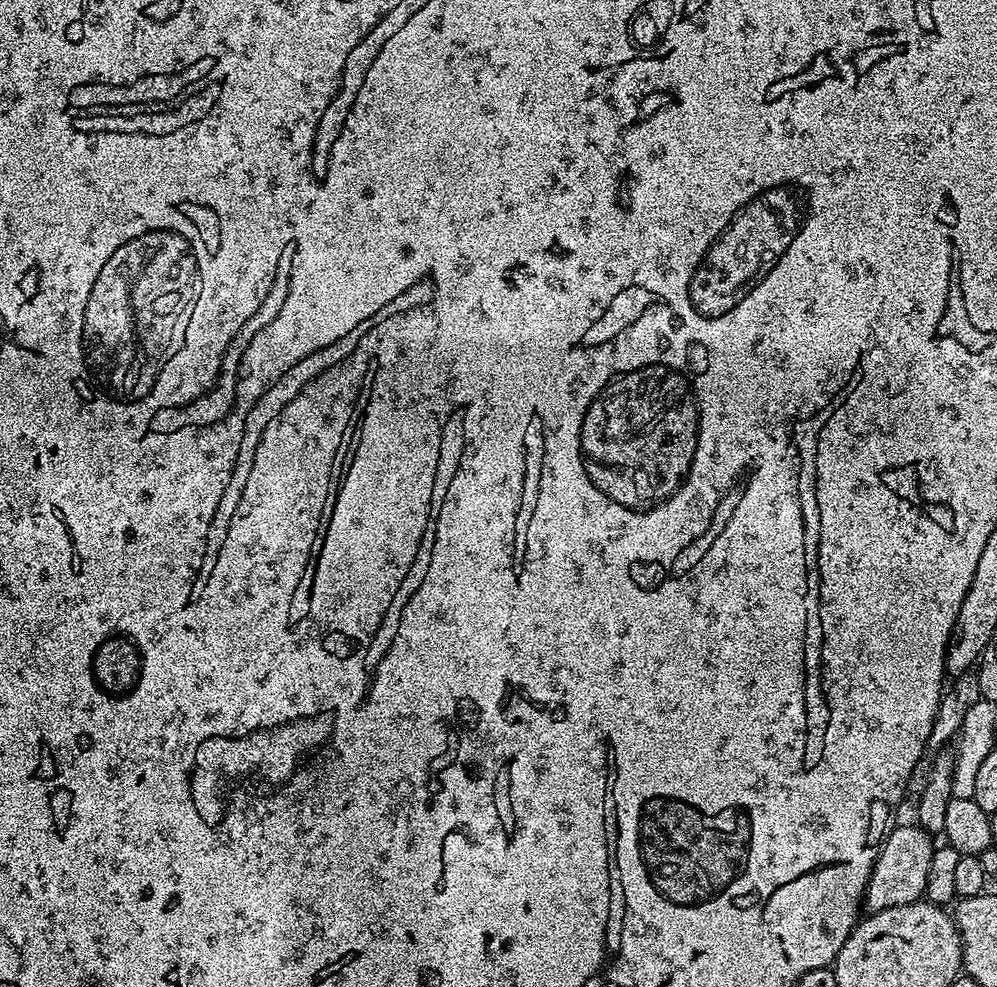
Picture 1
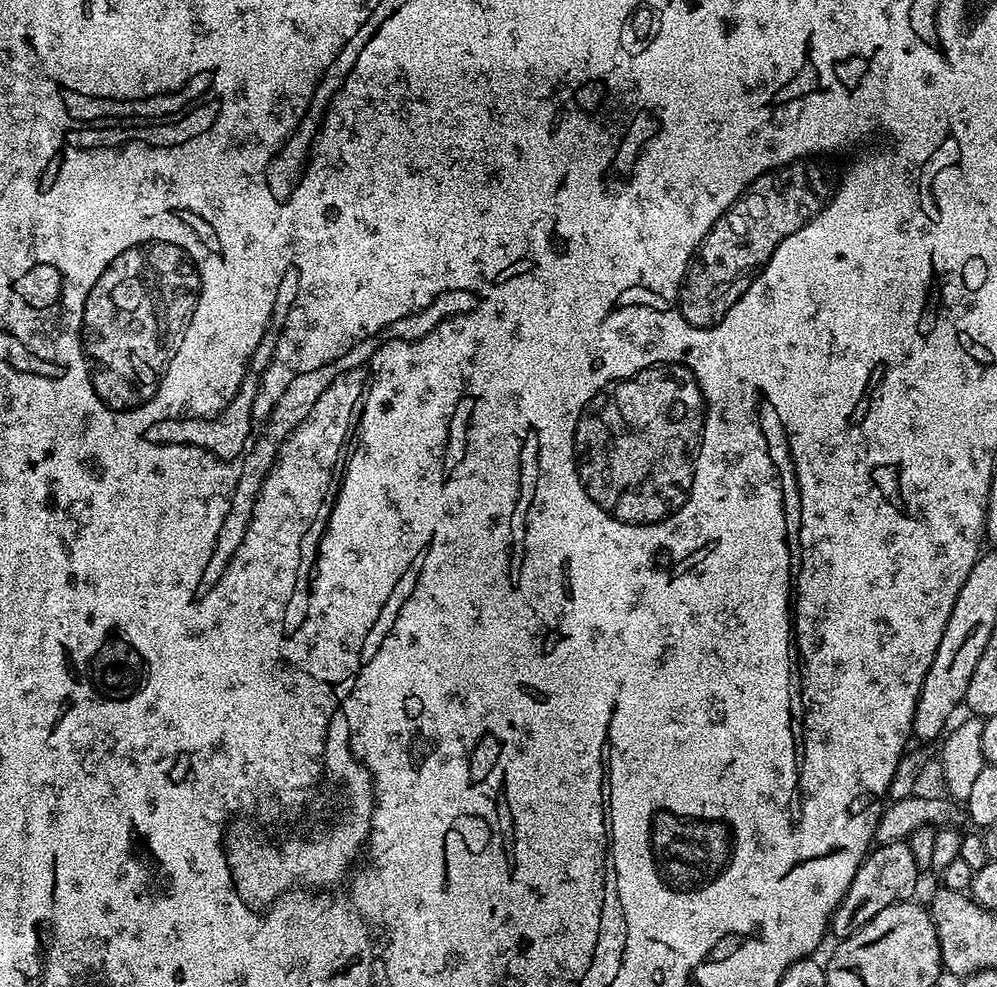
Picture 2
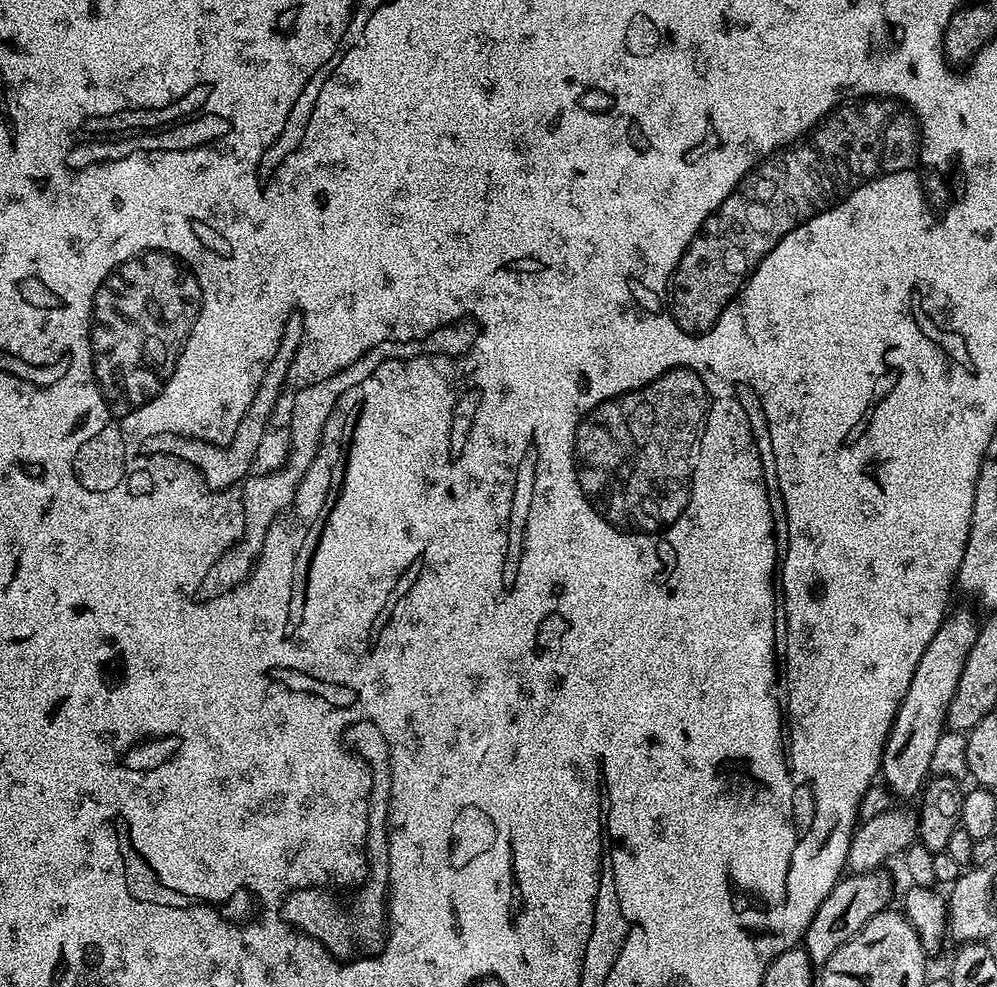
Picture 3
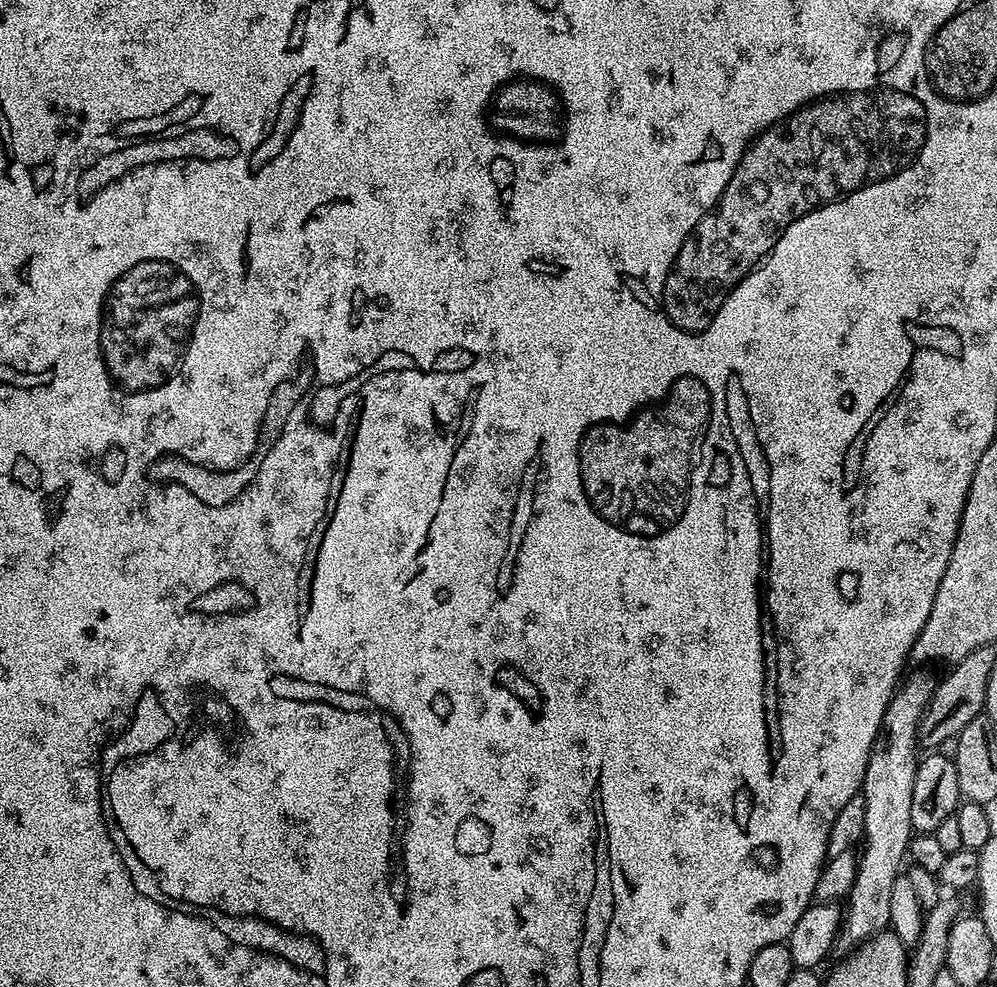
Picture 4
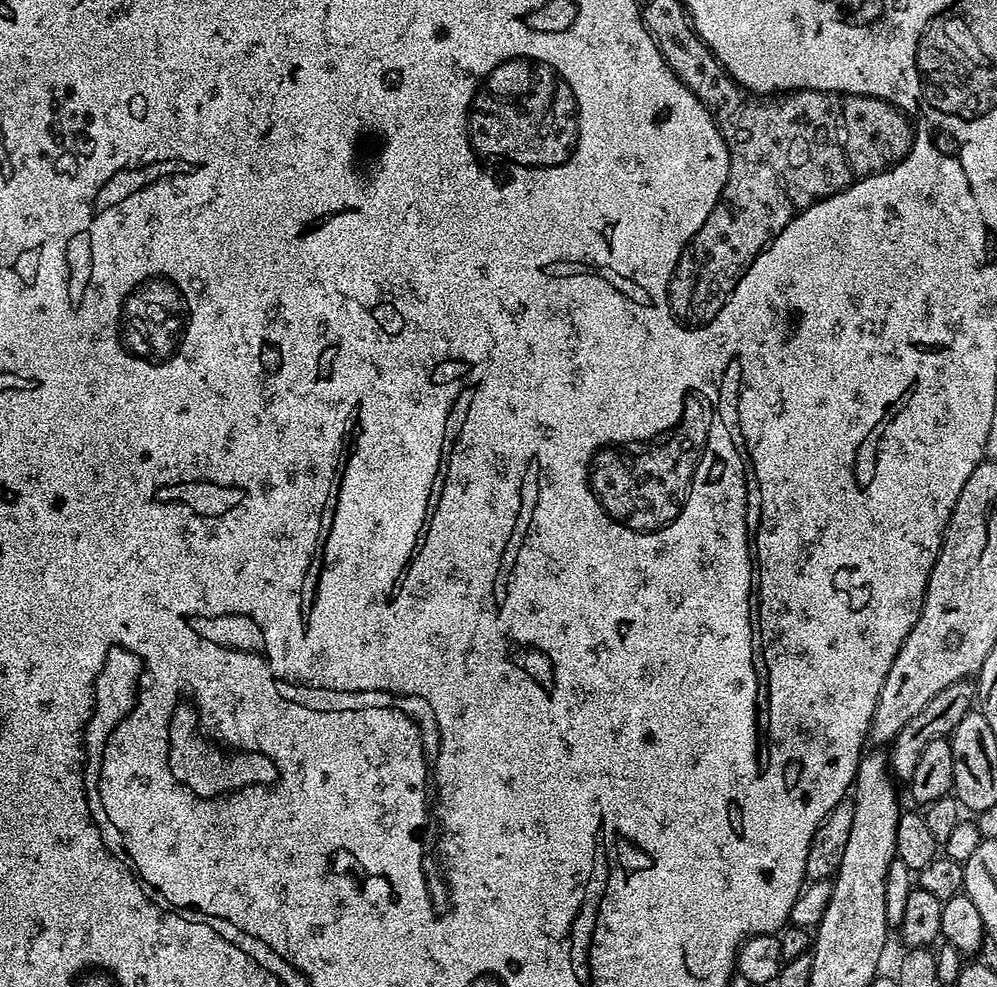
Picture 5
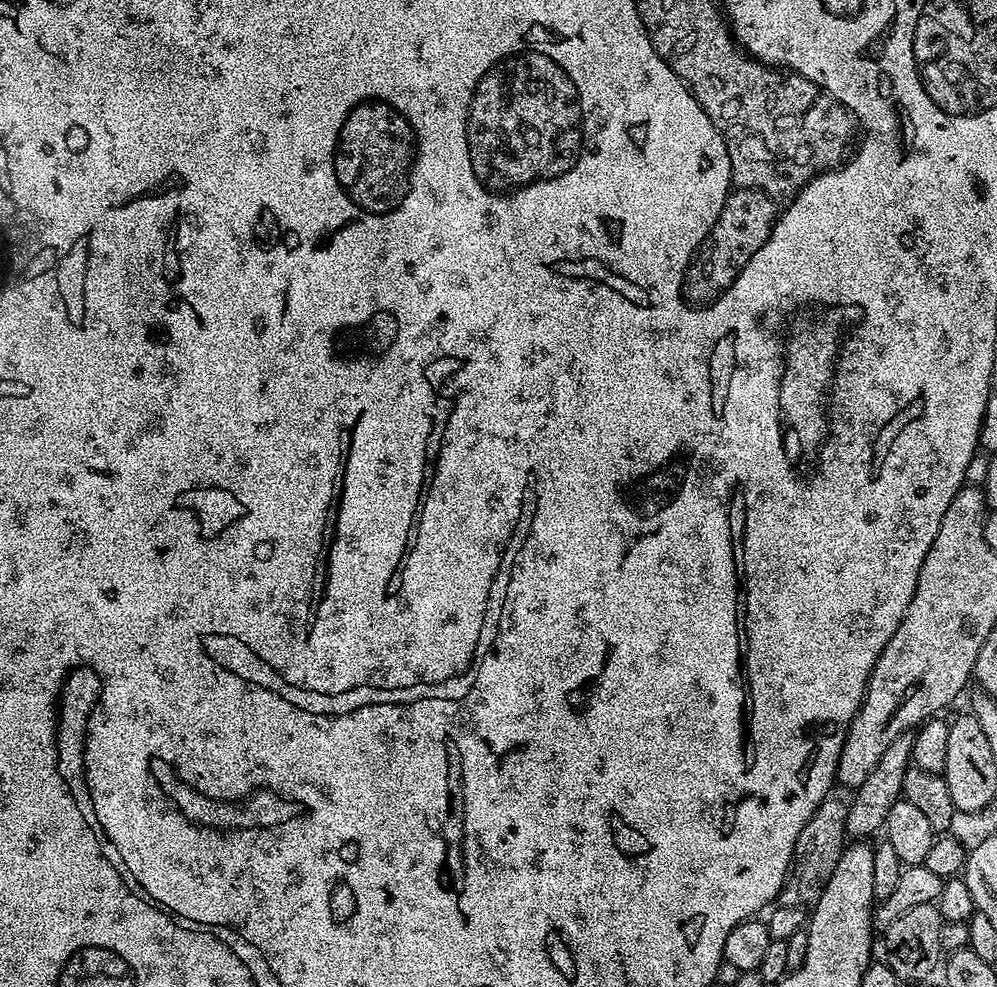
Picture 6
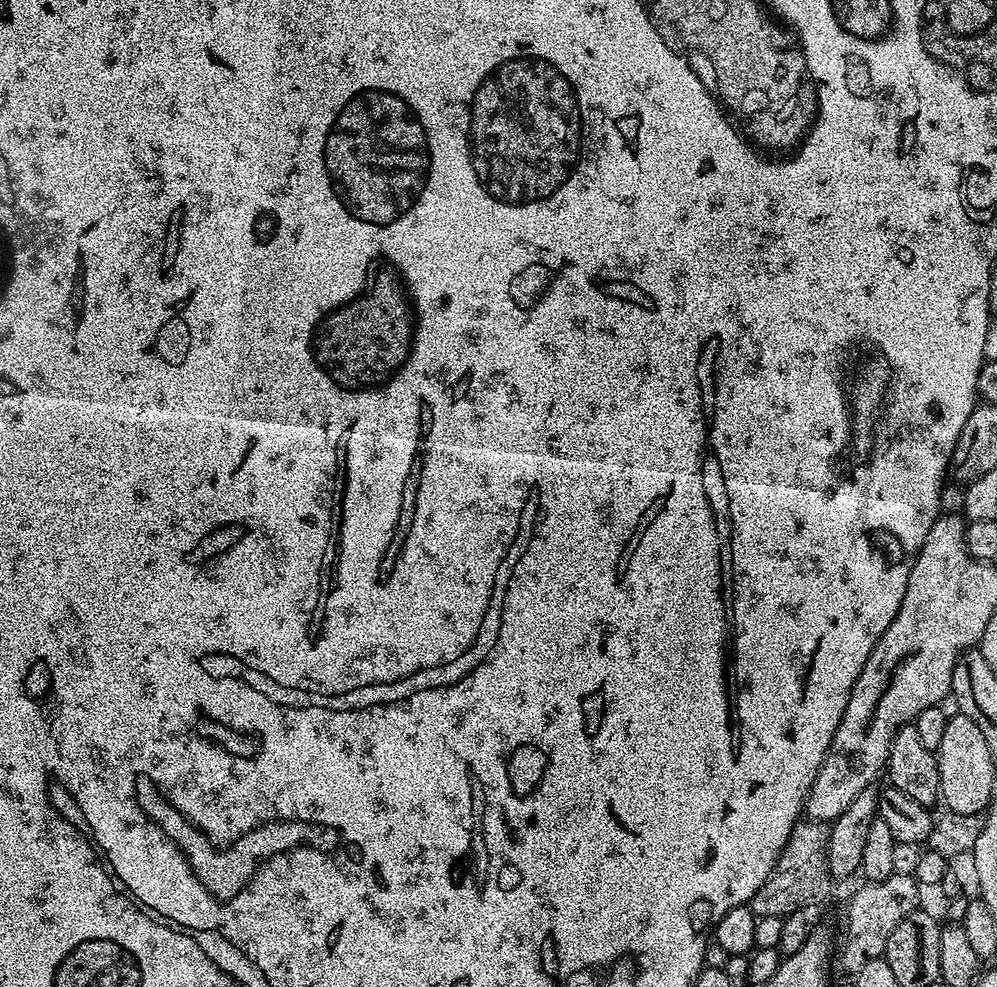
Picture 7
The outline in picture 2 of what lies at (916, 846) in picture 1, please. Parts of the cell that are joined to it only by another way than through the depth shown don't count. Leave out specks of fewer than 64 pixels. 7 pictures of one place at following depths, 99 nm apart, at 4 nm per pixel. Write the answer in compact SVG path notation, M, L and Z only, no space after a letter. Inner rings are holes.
M907 841L877 845L869 851L863 863L855 872L854 881L847 888L843 901L832 912L829 927L837 939L847 938L865 926L884 908L899 902L909 901L914 895L920 869L914 862Z

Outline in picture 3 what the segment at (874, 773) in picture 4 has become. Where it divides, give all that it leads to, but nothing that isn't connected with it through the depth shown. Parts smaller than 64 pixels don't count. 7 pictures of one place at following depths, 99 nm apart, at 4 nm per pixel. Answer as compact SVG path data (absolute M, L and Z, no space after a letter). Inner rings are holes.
M954 612L945 615L938 634L930 638L930 646L926 646L918 667L914 669L910 690L906 690L906 698L902 698L898 706L892 729L884 743L879 775L889 793L896 798L919 797L929 779L934 750L939 736L946 731L950 698L954 698L954 690L958 690L962 666L966 666L966 658L970 658L970 650L974 650L974 642L980 633L980 624L974 613Z

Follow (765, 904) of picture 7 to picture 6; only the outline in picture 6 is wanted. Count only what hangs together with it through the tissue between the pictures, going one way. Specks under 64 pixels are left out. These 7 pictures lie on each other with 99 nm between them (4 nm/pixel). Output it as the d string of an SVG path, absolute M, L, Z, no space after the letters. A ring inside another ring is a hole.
M829 798L823 800L814 810L810 822L802 826L802 834L798 834L796 849L792 855L792 867L788 869L788 877L778 897L785 908L803 908L816 903L826 882L830 882L830 874L834 874L834 866L838 866L838 858L842 858L846 847L846 814L848 804L845 801Z

